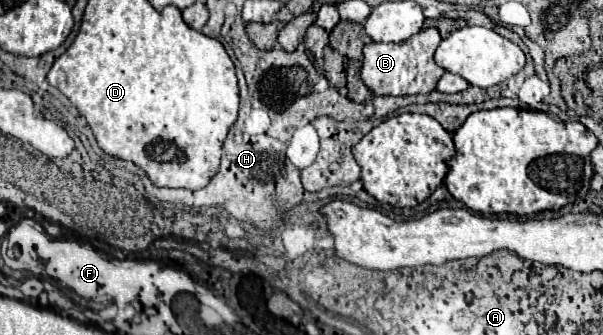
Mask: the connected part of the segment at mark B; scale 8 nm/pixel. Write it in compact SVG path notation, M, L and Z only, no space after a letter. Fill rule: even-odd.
M422 29L402 43L370 43L364 47L362 81L374 95L416 95L436 89L444 69L436 65L434 51L440 43L438 29Z

